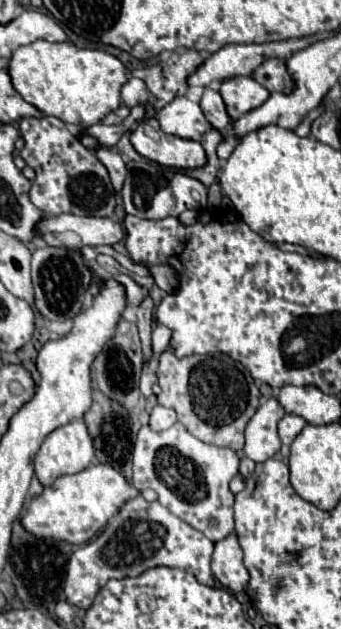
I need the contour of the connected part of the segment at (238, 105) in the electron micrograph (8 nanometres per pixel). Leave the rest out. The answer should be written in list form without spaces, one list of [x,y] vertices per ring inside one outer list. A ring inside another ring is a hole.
[[[251,76],[229,78],[221,82],[219,92],[221,92],[221,98],[225,100],[225,108],[229,112],[231,122],[239,120],[243,114],[261,106],[269,98],[269,92]]]

